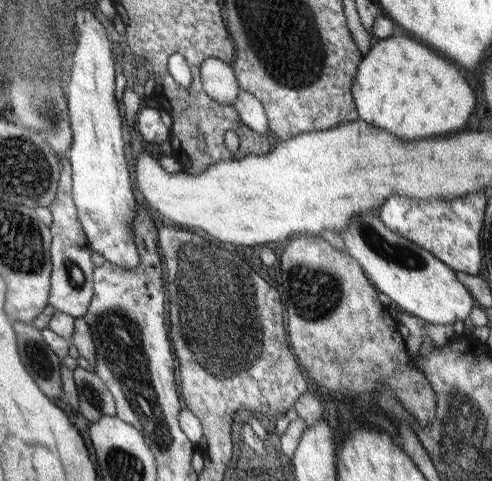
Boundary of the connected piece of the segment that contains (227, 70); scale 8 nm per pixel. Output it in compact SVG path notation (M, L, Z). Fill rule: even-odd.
M212 57L202 62L201 81L208 96L224 106L233 106L241 89L233 65Z

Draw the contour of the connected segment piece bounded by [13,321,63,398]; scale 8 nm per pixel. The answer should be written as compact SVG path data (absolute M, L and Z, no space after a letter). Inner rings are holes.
M13 322L18 326L18 342L22 342L21 362L30 366L30 373L38 378L38 387L48 398L62 398L61 384L62 360L54 353L44 340L41 330L32 324Z

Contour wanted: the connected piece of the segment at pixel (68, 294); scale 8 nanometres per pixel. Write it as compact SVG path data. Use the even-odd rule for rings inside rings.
M62 154L60 160L63 168L60 171L60 182L58 192L54 200L48 208L52 211L52 224L49 229L52 233L51 242L51 261L52 274L50 287L50 306L56 311L63 312L75 319L83 317L88 312L90 301L93 297L94 286L94 263L91 260L92 249L89 246L88 238L84 234L80 220L78 220L78 212L72 196L72 169L70 161Z

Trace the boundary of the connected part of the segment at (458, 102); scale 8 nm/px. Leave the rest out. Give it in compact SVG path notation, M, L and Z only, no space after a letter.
M406 36L380 39L370 48L358 64L352 97L358 118L407 141L458 130L476 108L476 94L464 74L426 44Z

